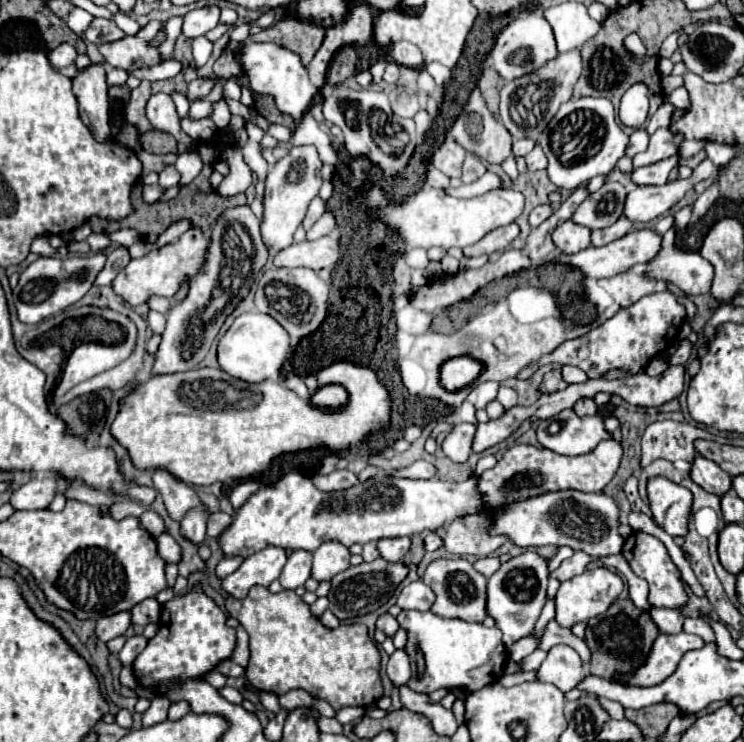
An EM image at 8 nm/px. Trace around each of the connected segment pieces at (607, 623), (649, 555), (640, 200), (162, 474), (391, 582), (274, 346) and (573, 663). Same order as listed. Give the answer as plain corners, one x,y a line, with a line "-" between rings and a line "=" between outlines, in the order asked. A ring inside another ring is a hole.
618,599
602,617
592,617
586,623
586,643
592,651
592,661
590,661
590,673
612,679
614,671
632,671
640,667
658,637
658,627
650,619
648,611
642,611
634,607
630,599
=
632,533
626,543
624,543
624,549
622,549
622,555
626,557
626,561
630,563
632,571
646,579
648,585
650,585
650,593
648,593
648,603
652,607
672,607
672,609
680,609
680,607
686,607
688,605
688,595
686,595
686,589
684,589
684,581
682,581
682,575
678,571
678,567
674,565
674,561
670,559
664,543
648,533
=
688,179
670,181
666,185
636,185
624,203
624,215
634,223
646,223
666,213
690,189
=
158,469
152,473
152,479
154,479
156,491
164,497
164,505
168,509
168,515
174,521
182,521
182,517
190,509
194,509
194,505
200,505
198,493
190,485
174,479
168,471
=
378,557
378,559
370,561
370,563
350,567
346,571
338,573
332,579
332,589
328,593
328,599
330,599
328,609
340,621
352,619
352,617
358,617
358,615
366,615
370,611
376,611
378,607
382,607
392,597
392,593
406,579
406,575
408,575
408,565
406,563
398,561
398,563
390,565
390,561
382,561
382,557
=
258,311
240,315
218,343
218,363
222,371
248,383
262,383
266,379
276,379
288,353
290,353
290,339
284,327
270,315
=
554,645
538,669
538,681
554,683
564,693
574,689
584,675
586,671
582,669
580,657
570,645

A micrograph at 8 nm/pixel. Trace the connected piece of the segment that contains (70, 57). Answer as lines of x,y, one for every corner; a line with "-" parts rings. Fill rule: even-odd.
62,43
62,45
58,45
56,49
52,49
50,53
48,53
48,59
50,59
50,63
56,67
56,69
62,69
62,67
68,67
70,63
74,63
74,59
76,59
76,49
72,47
72,45
68,45
68,43

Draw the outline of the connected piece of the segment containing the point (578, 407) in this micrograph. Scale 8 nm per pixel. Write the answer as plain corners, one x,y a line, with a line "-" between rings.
582,399
582,401
578,401
578,403
574,405
574,411
578,413
578,417
586,417
586,415
598,413
598,407
594,405
592,399

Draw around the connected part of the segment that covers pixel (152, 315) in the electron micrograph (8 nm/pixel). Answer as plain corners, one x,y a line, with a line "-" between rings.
150,311
148,313
148,327
152,329
152,333
162,335
164,325
166,325
166,317
162,313
158,313
158,311

